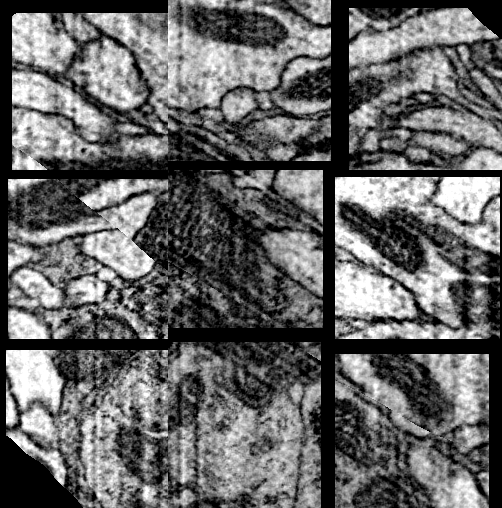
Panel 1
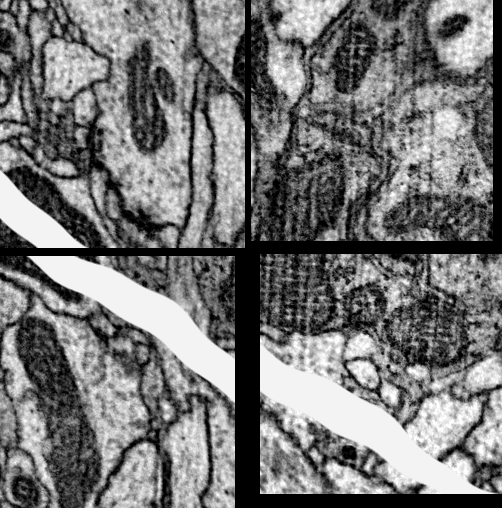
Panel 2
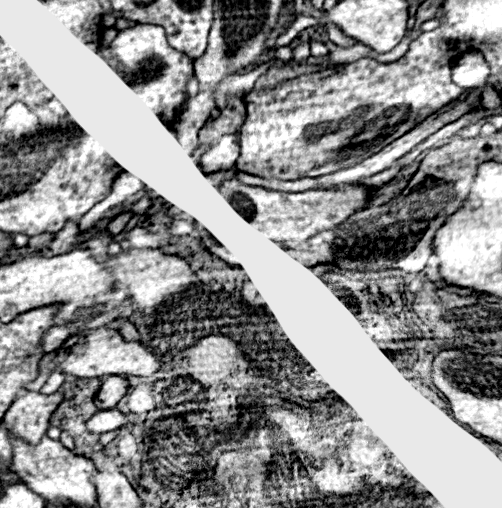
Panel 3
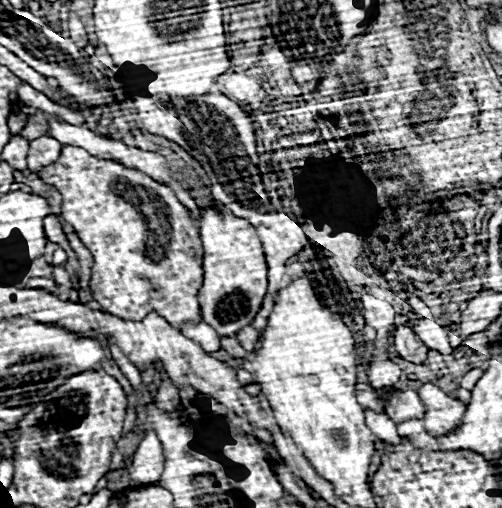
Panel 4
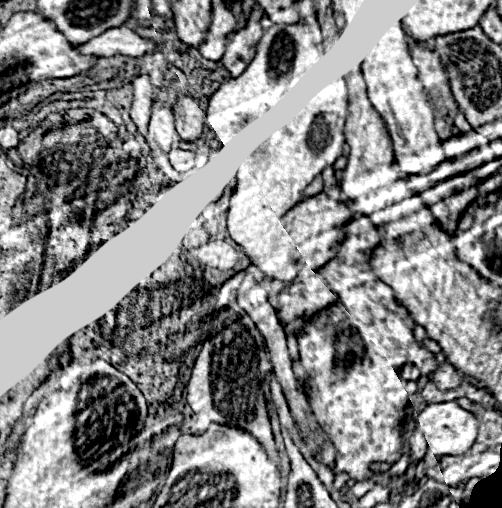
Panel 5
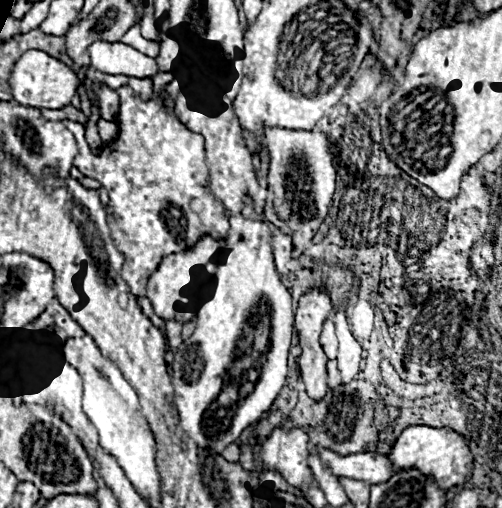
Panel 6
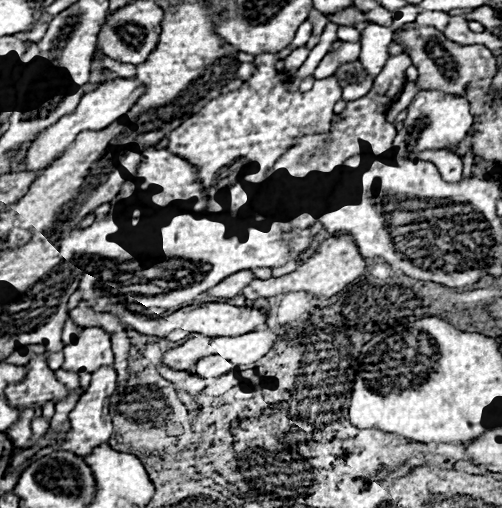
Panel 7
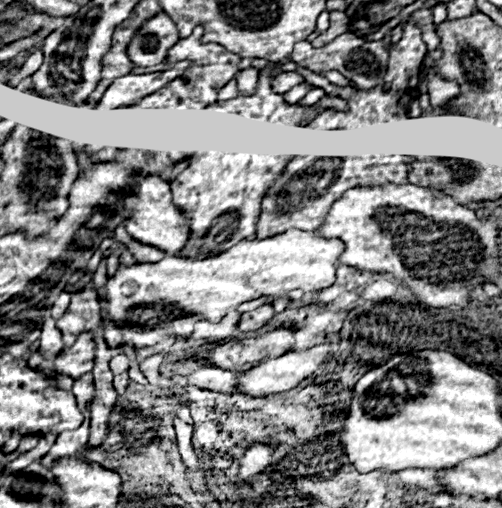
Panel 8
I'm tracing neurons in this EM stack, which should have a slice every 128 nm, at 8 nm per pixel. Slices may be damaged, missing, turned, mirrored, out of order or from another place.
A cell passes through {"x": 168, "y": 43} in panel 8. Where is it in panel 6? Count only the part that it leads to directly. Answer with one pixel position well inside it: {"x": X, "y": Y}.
{"x": 3, "y": 293}

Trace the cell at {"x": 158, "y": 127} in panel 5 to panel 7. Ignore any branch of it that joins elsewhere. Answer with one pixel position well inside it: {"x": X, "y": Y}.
{"x": 247, "y": 349}

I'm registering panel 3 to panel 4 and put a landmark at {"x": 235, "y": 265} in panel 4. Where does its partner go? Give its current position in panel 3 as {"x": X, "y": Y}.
{"x": 266, "y": 215}

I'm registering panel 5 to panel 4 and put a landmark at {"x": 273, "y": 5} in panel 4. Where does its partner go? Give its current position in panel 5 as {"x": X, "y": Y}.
{"x": 115, "y": 470}

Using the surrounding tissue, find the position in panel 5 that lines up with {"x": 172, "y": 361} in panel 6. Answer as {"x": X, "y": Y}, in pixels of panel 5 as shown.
{"x": 335, "y": 144}

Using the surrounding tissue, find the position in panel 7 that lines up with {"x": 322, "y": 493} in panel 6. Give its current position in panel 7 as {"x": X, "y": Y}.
{"x": 60, "y": 408}

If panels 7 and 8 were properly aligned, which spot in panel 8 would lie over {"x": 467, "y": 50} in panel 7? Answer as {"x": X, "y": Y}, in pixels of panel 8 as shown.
{"x": 485, "y": 28}

